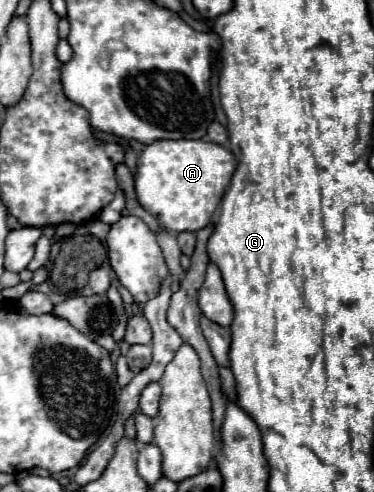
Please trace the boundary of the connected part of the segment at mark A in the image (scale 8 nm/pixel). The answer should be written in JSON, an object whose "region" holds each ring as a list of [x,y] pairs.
{"region":[[[155,140],[147,144],[137,160],[135,192],[139,204],[157,218],[157,222],[173,232],[197,232],[211,224],[213,212],[221,202],[221,196],[235,172],[235,156],[227,148],[207,140]]]}

